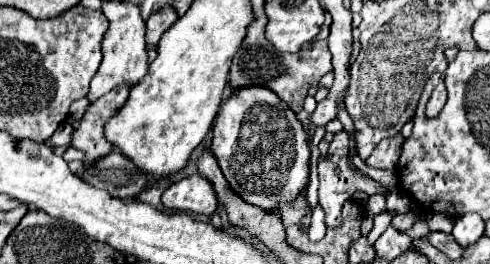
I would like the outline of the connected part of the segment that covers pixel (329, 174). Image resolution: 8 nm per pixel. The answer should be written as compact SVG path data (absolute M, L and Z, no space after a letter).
M344 131L334 133L334 139L332 139L332 143L328 147L328 153L330 155L327 155L325 158L320 157L318 162L318 173L320 173L320 205L326 211L326 225L328 227L336 227L342 221L340 213L342 213L344 201L348 201L356 191L364 191L368 195L374 195L374 193L386 193L386 189L380 183L376 183L375 180L364 177L362 173L358 173L358 171L354 171L354 169L348 167L348 161L346 161L346 157L348 157L348 135Z

